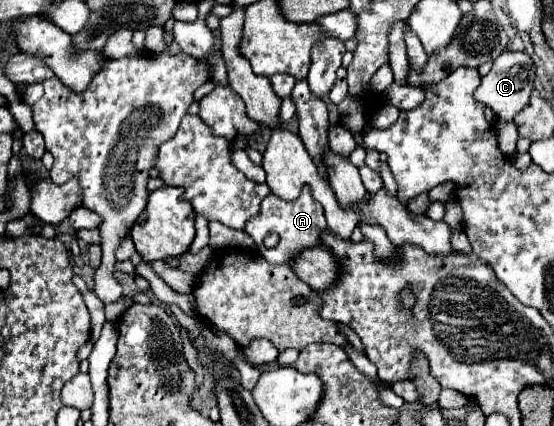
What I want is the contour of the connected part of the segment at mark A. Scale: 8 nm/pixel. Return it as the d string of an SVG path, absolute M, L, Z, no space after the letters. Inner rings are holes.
M305 185L301 195L293 201L281 201L277 195L269 195L263 199L261 203L261 213L257 217L253 217L247 225L245 225L245 233L255 241L257 251L273 265L291 265L291 261L295 261L295 257L307 249L307 247L315 247L315 245L323 245L321 235L323 235L323 227L325 227L325 217L323 217L323 207L313 199L311 189ZM269 233L277 233L279 235L279 243L273 249L267 249L263 245L265 235Z

